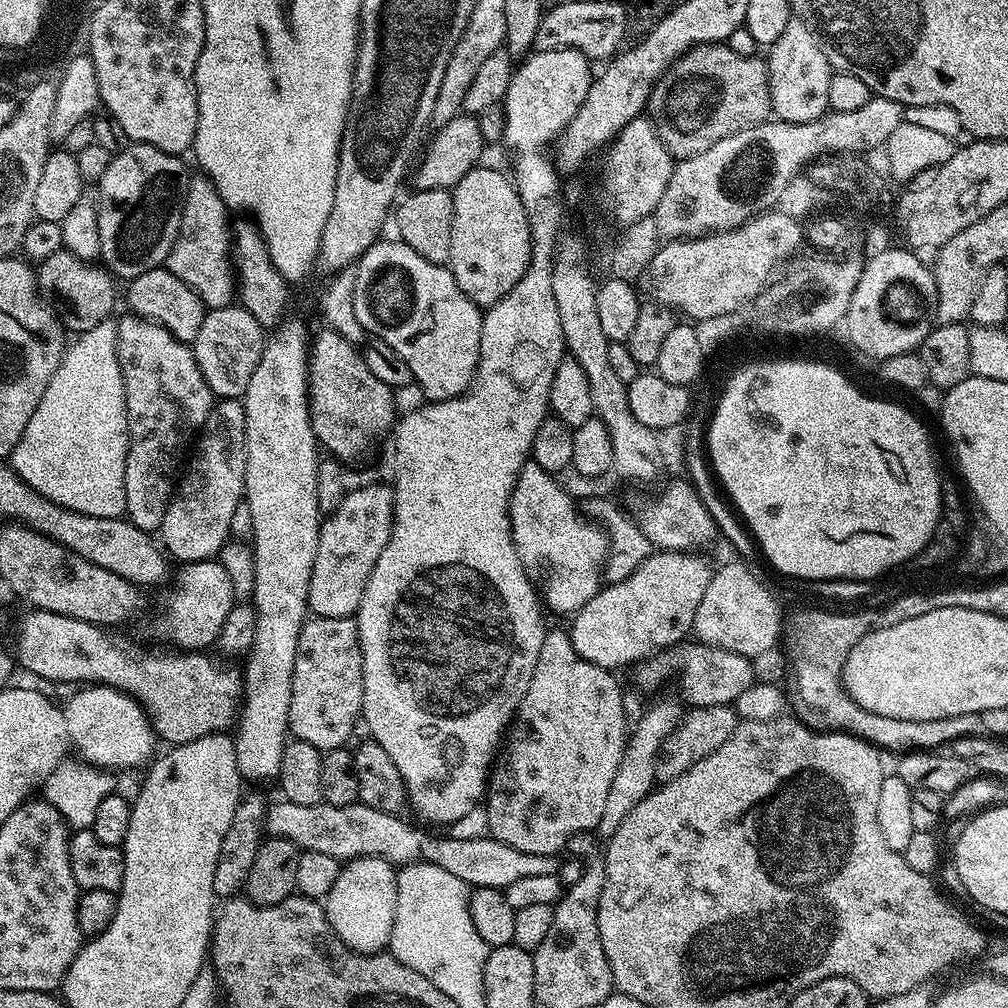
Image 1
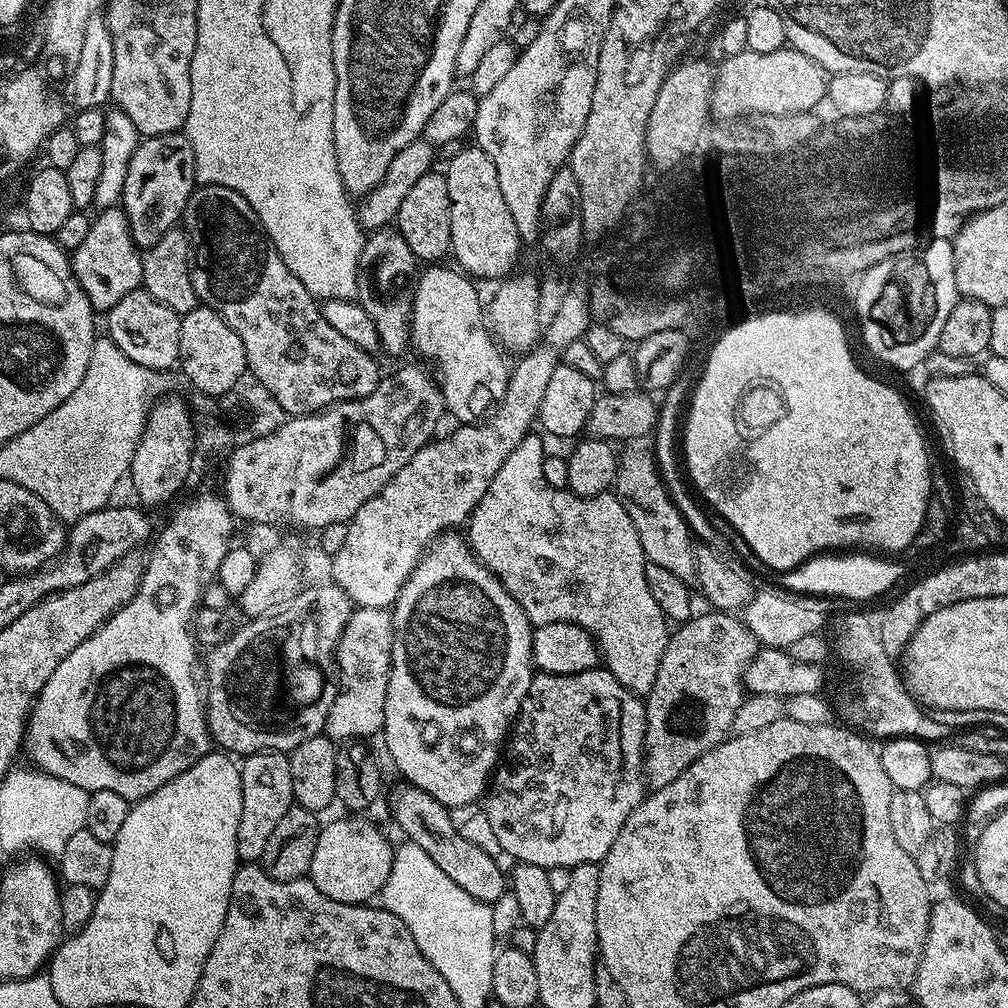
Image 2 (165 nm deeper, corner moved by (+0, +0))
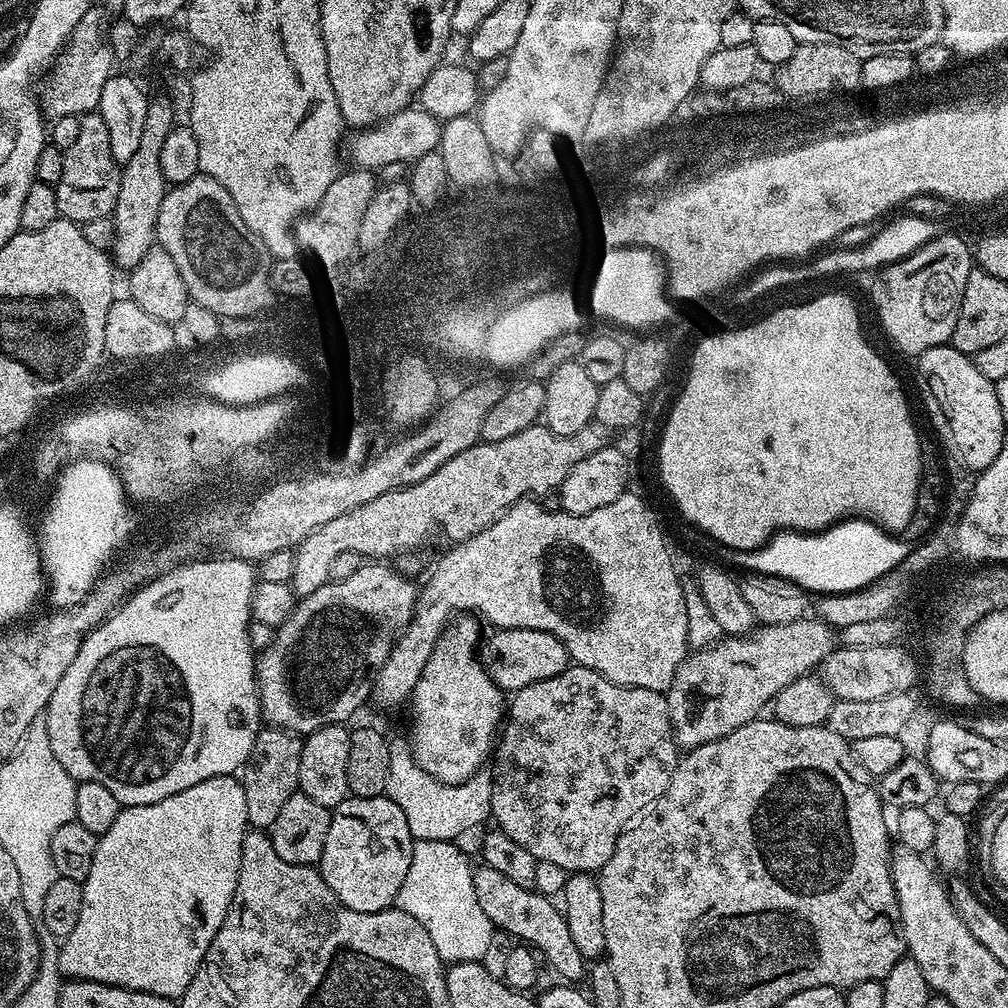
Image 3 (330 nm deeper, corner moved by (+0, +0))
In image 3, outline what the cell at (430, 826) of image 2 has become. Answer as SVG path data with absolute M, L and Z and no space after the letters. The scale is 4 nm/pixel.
M480 866L472 873L474 878L474 894L478 894L478 906L490 918L493 929L506 932L509 936L525 945L542 950L545 961L556 967L556 972L564 982L580 982L586 976L586 961L578 954L578 946L574 946L574 938L570 938L570 926L566 926L566 918L559 907L556 908L551 899L537 892L535 888L518 886L518 882L510 882L506 874L487 866Z

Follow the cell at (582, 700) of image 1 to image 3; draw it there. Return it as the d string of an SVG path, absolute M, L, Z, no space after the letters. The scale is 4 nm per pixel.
M569 666L562 674L554 678L546 678L542 682L534 682L530 686L522 686L518 691L511 693L510 703L506 708L506 723L498 736L498 743L494 748L494 759L490 764L492 773L492 814L496 820L495 827L505 832L518 846L530 850L536 861L555 862L562 866L569 874L574 872L599 873L602 866L614 854L614 846L618 838L655 800L660 797L662 790L670 786L670 778L676 769L678 759L678 745L676 735L672 732L668 697L665 693L646 690L645 688L627 688L621 684L610 682L602 678L589 668Z

